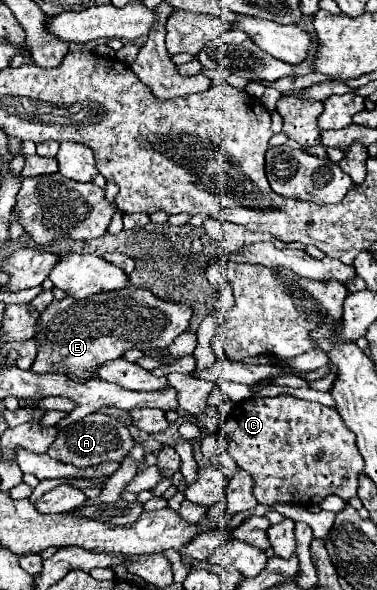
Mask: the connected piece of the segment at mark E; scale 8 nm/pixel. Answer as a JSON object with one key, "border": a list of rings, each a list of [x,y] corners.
{"border":[[[122,288],[118,292],[102,292],[92,298],[54,300],[38,320],[36,344],[38,356],[32,366],[36,374],[68,374],[74,372],[88,380],[92,372],[108,360],[122,358],[126,350],[166,348],[172,340],[188,332],[192,308],[188,304],[172,304],[148,292],[146,288]]]}

